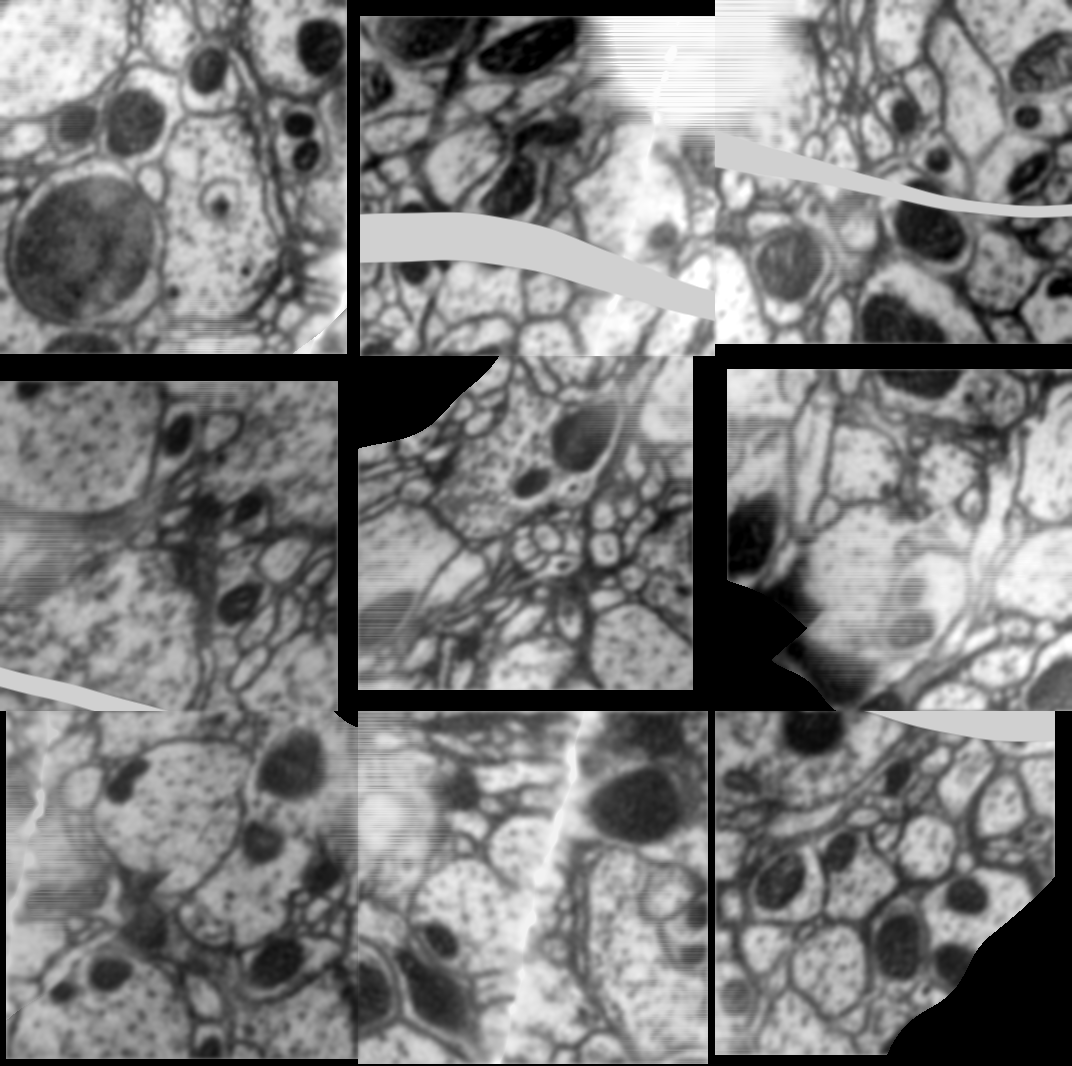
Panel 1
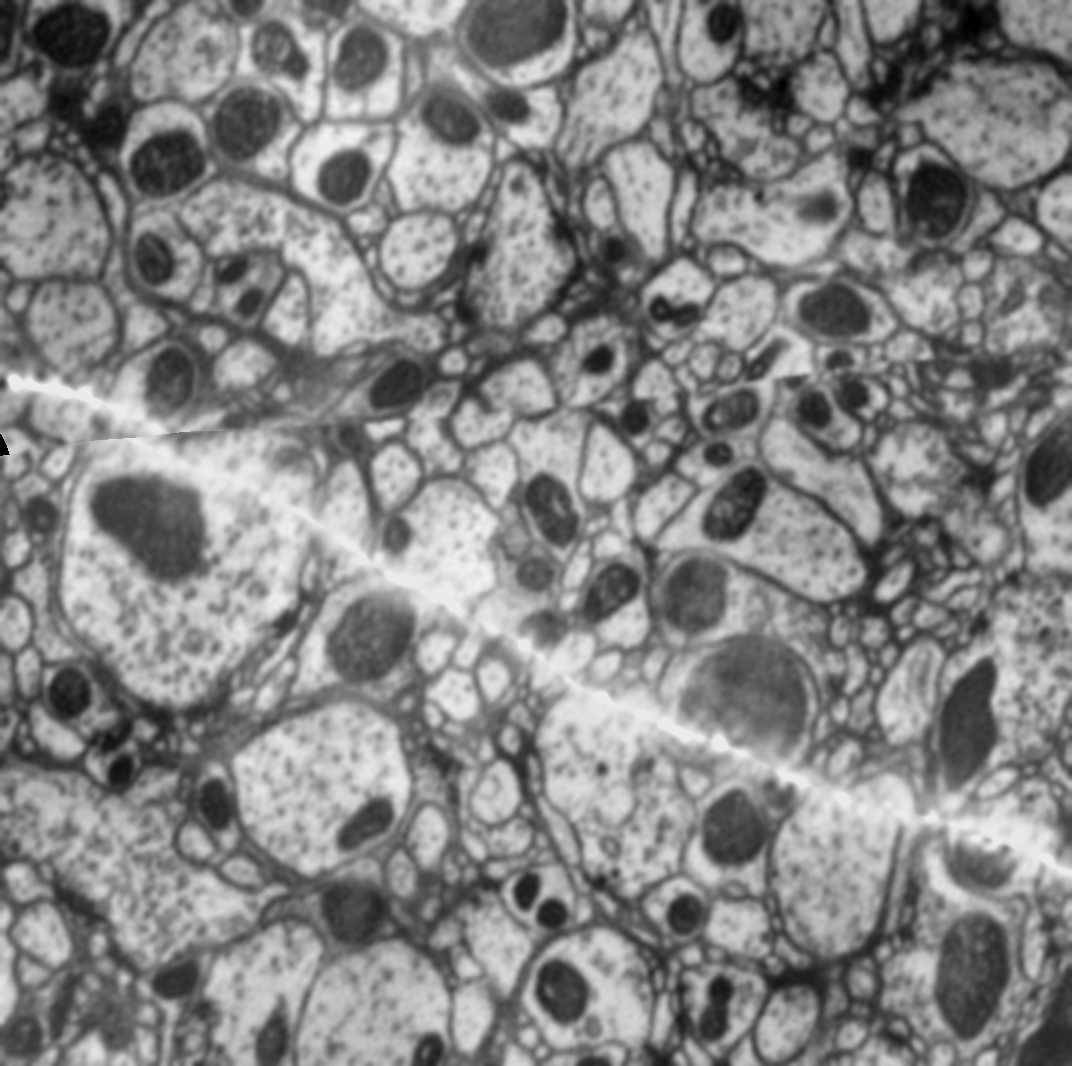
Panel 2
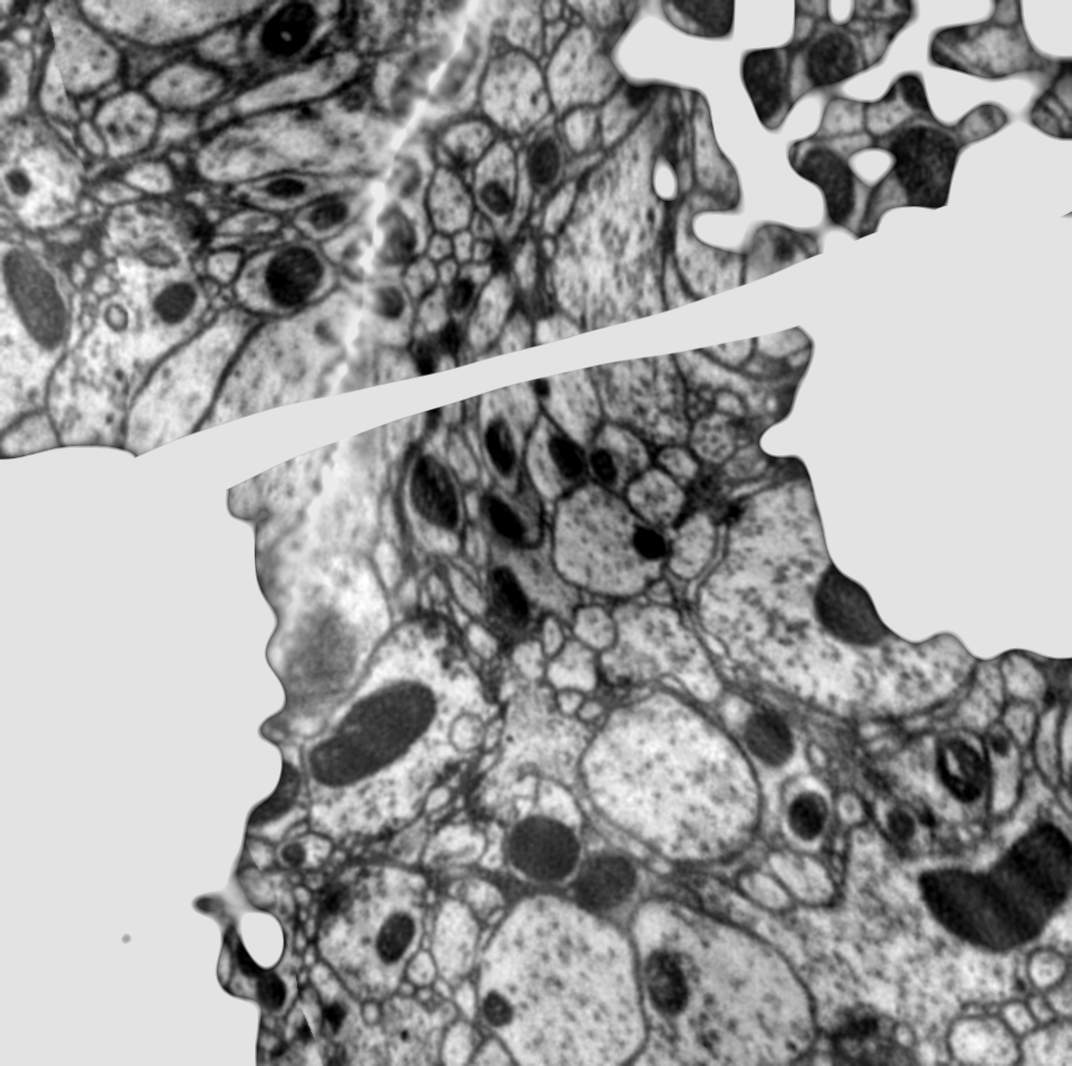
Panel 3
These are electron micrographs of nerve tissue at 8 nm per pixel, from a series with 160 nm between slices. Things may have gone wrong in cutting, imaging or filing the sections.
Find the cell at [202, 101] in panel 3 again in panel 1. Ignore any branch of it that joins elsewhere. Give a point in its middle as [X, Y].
[740, 192]

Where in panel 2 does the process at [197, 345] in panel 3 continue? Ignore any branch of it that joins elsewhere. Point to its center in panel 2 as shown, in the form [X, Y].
[840, 482]

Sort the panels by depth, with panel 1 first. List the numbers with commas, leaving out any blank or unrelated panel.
1, 2, 3

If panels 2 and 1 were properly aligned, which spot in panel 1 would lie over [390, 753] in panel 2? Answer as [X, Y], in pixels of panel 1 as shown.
[27, 1040]

